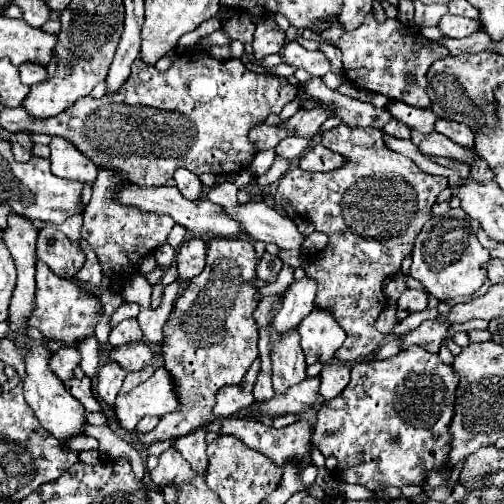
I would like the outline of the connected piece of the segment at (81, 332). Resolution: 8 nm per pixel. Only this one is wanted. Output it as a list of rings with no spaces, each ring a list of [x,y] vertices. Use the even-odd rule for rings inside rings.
[[[36,262],[36,310],[30,326],[36,326],[46,340],[60,340],[67,346],[94,334],[94,326],[102,316],[102,304],[96,296],[82,292],[74,282],[56,276],[44,262]]]

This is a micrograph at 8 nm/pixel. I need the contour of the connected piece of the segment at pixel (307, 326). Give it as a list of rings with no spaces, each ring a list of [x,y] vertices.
[[[314,308],[300,324],[298,332],[302,336],[302,350],[308,364],[326,364],[334,358],[336,350],[344,344],[344,330],[334,320],[332,312]]]

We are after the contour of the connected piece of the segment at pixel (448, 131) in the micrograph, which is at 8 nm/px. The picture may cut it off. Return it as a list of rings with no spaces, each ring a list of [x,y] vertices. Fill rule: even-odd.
[[[436,120],[436,132],[444,134],[446,138],[458,142],[460,146],[472,146],[472,130],[454,120]]]

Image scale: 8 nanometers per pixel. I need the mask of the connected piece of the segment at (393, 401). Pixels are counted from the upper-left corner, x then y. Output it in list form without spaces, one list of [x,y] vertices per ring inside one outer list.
[[[420,346],[418,348],[410,348],[410,350],[404,350],[392,358],[386,358],[386,360],[364,360],[364,362],[358,362],[354,364],[352,368],[352,378],[348,382],[348,386],[342,390],[342,394],[334,400],[328,400],[320,406],[320,412],[318,412],[318,420],[314,424],[314,432],[312,432],[312,442],[318,446],[318,450],[328,458],[328,456],[334,456],[338,460],[336,464],[336,470],[332,470],[332,478],[338,480],[338,482],[348,482],[348,484],[362,484],[364,488],[372,490],[372,492],[378,492],[382,488],[390,488],[390,486],[396,486],[396,488],[402,488],[404,484],[414,484],[414,486],[424,486],[426,478],[430,476],[430,472],[442,472],[446,470],[448,466],[448,454],[450,454],[450,430],[448,430],[448,424],[452,422],[454,418],[454,402],[456,402],[456,386],[458,386],[458,372],[454,372],[452,366],[444,364],[436,354],[430,354],[426,350],[422,350]]]

